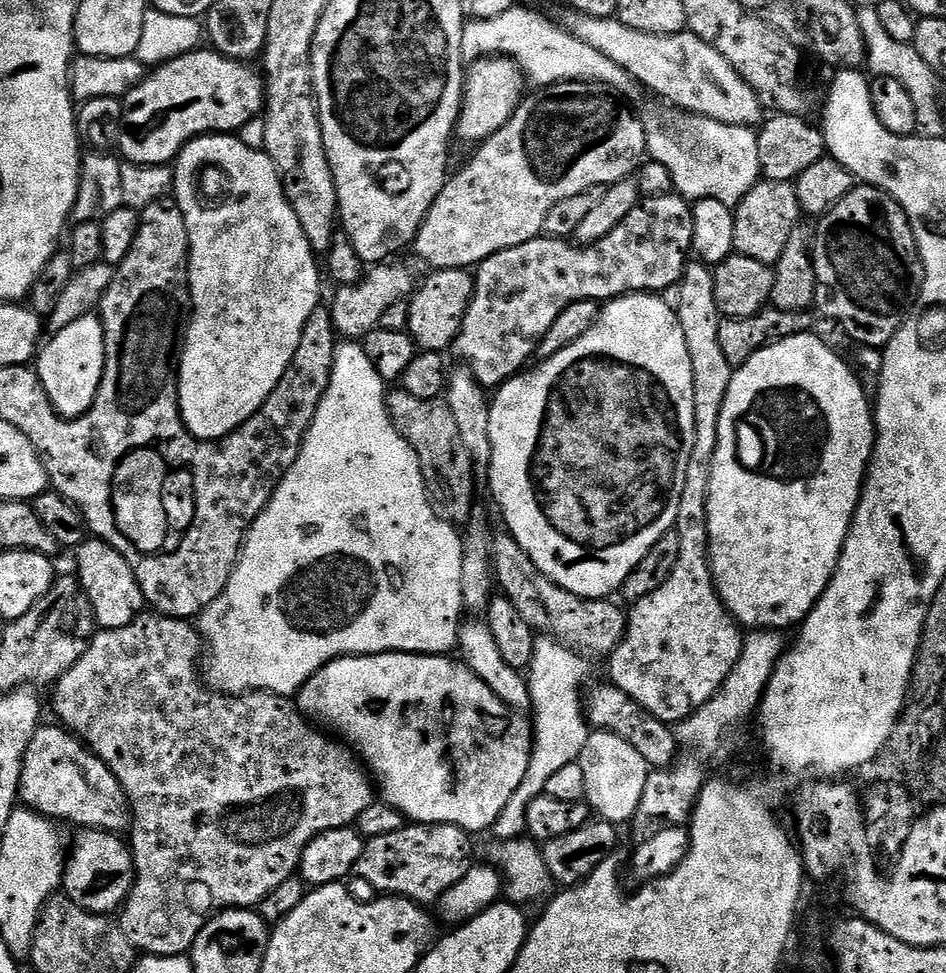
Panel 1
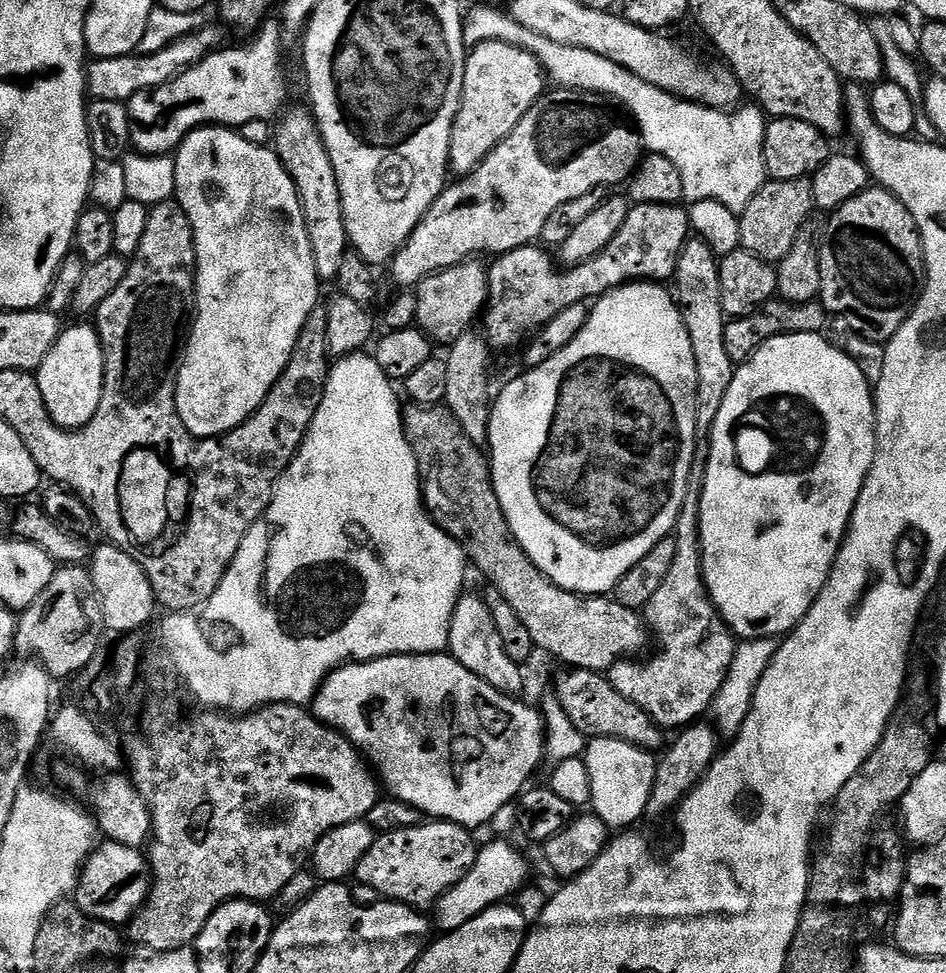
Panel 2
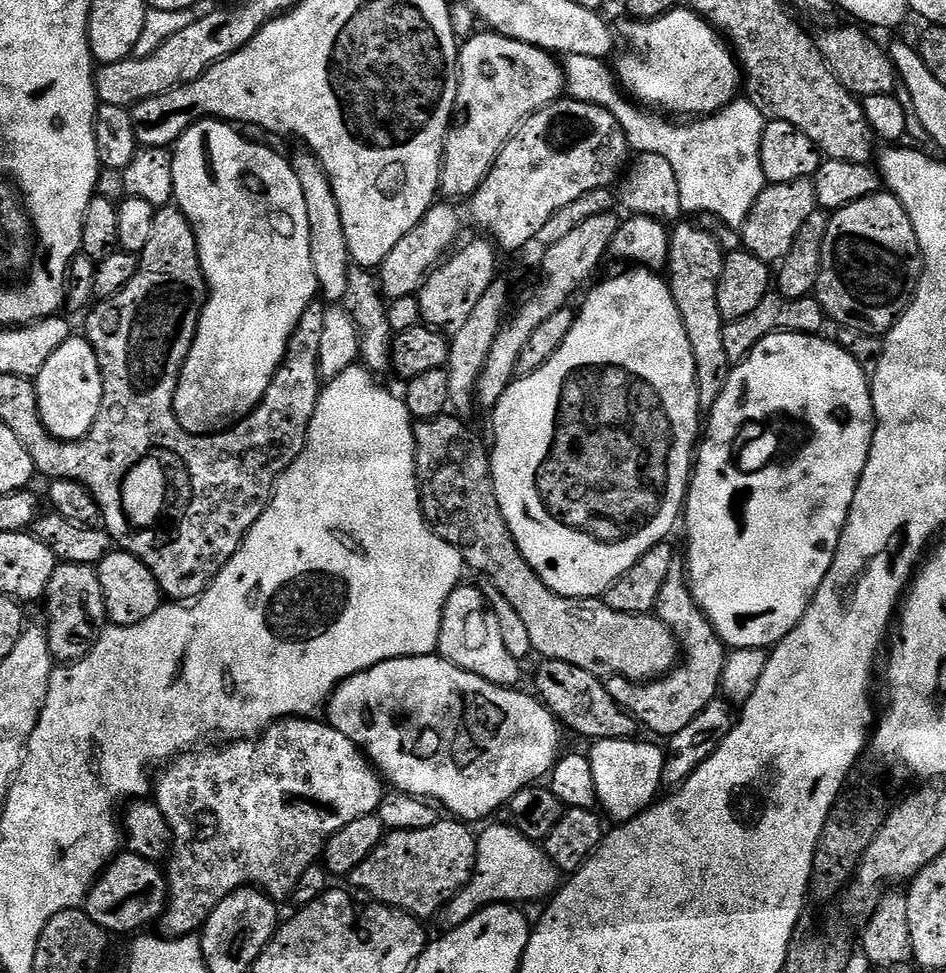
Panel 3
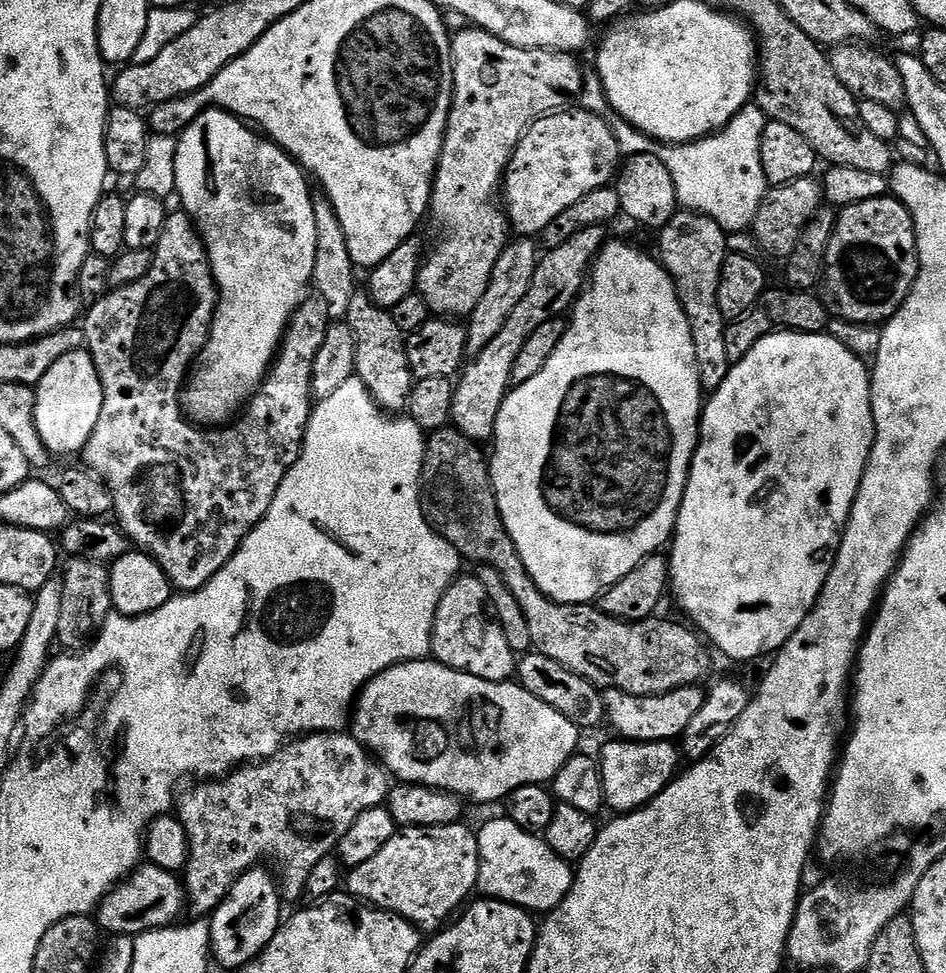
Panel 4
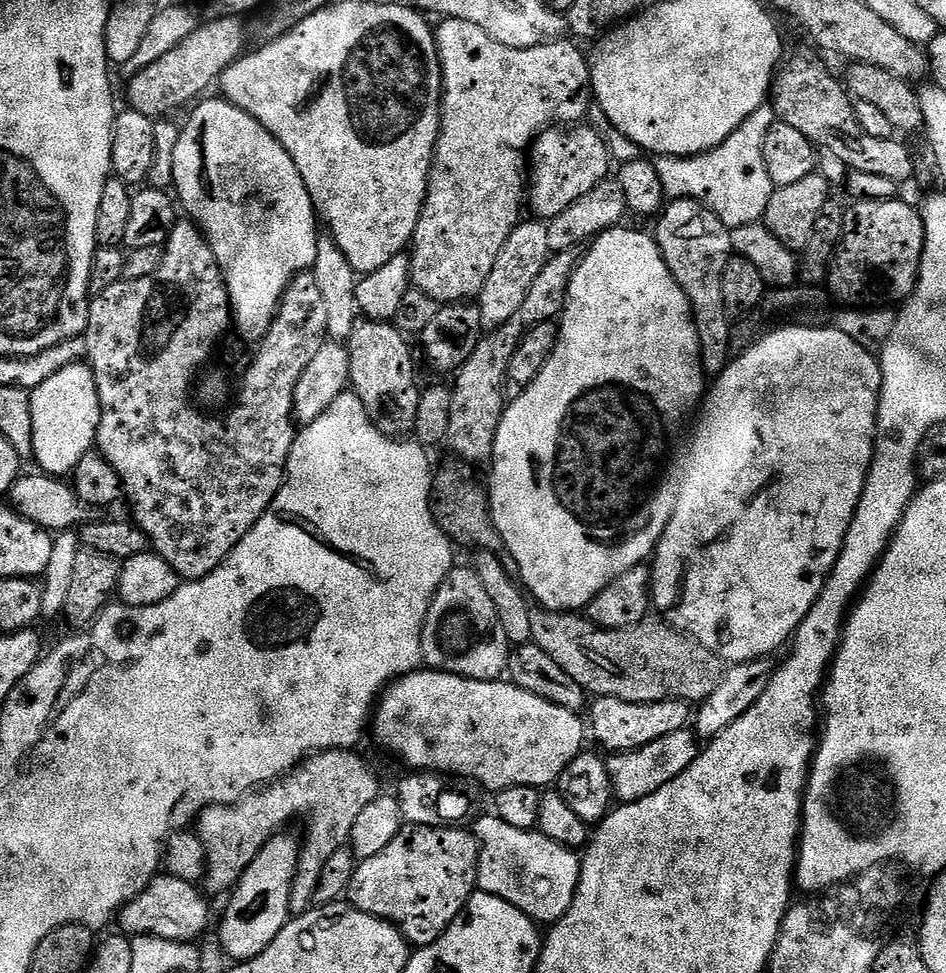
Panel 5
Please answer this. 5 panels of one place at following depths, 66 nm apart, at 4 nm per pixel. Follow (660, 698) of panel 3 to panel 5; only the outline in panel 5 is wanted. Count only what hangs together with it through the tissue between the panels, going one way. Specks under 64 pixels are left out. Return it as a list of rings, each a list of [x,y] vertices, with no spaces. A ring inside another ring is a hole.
[[[598,696],[591,701],[590,710],[591,708],[592,713],[586,716],[590,725],[591,739],[593,736],[608,754],[633,752],[650,742],[658,742],[658,738],[666,738],[666,734],[683,732],[690,724],[690,708],[683,700],[671,699],[653,704],[635,704],[622,702],[622,698],[613,696]]]

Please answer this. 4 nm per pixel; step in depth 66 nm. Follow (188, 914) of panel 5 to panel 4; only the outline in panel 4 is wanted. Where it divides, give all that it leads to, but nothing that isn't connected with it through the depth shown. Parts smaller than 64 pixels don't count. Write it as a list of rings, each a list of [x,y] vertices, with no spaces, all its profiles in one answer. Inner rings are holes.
[[[144,862],[127,880],[109,892],[96,909],[94,919],[105,933],[135,938],[141,932],[173,927],[183,912],[186,912],[186,893],[181,877]]]

